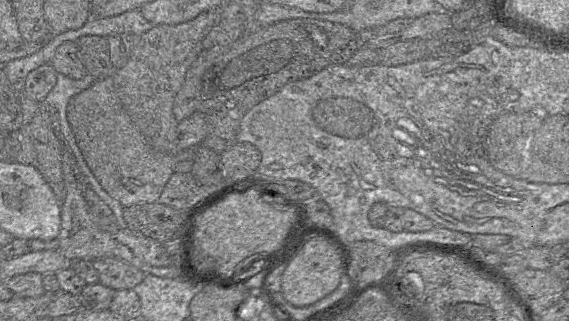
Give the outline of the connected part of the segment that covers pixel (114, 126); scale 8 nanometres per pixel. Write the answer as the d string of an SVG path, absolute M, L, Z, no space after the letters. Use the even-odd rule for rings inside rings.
M112 77L97 79L74 96L66 110L67 121L81 153L103 190L123 207L155 203L173 172L173 154L152 148L122 104Z

